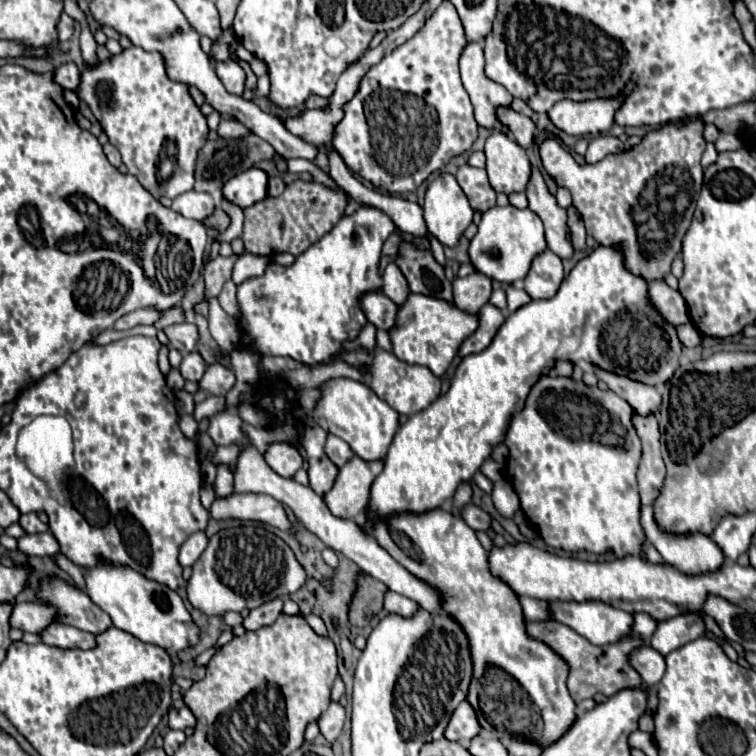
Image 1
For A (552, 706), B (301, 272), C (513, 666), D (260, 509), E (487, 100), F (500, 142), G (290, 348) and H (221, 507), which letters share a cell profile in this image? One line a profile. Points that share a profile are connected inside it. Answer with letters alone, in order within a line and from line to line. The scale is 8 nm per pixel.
A C
B G
D H
E
F

